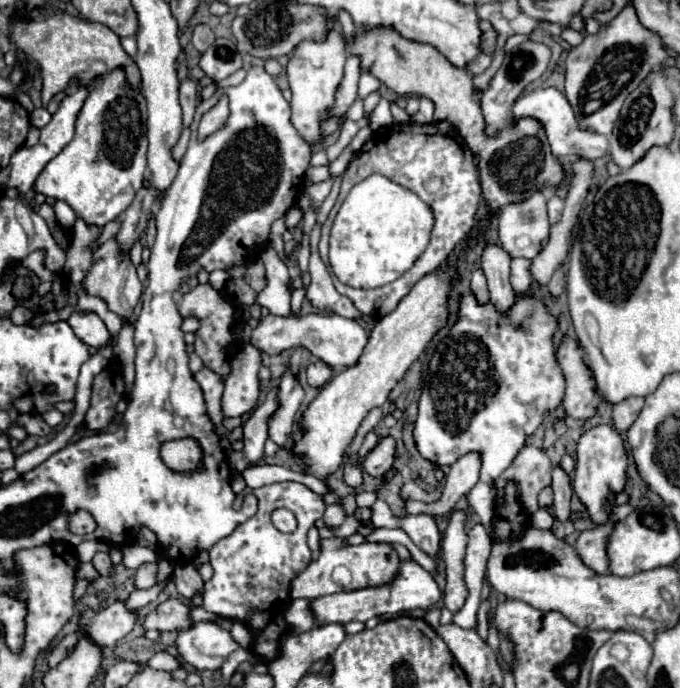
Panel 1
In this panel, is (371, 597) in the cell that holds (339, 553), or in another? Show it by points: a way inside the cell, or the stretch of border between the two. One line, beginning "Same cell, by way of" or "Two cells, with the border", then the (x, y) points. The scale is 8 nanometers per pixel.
Two cells, with the border (311, 599), (338, 592), (389, 584), (397, 576), (401, 560)

